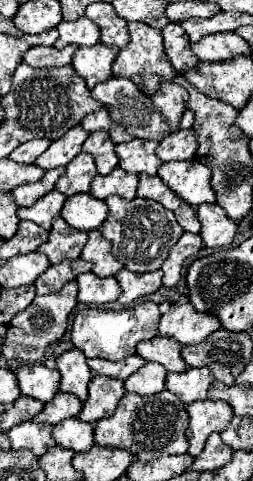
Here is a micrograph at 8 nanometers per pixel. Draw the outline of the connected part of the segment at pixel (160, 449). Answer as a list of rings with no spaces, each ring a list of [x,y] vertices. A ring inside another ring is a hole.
[[[162,390],[152,396],[138,396],[138,394],[124,394],[118,402],[118,408],[112,416],[102,418],[94,426],[94,440],[98,446],[104,448],[122,448],[132,452],[136,460],[148,462],[160,456],[170,454],[186,454],[186,426],[188,414],[184,404],[168,390]]]

